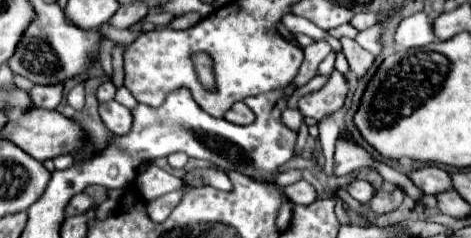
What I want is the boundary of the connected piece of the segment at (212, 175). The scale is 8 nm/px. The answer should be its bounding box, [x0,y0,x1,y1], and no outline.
[184,169,232,191]

